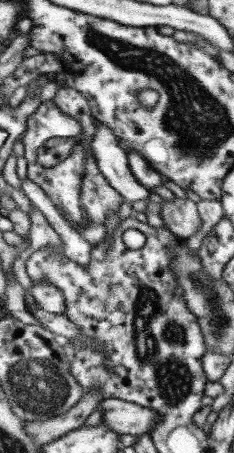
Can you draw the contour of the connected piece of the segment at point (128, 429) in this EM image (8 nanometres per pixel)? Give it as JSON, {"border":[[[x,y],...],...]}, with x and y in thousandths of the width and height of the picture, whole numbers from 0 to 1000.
{"border":[[[449,879],[415,890],[432,903],[432,932],[491,956],[603,960],[645,956],[671,934],[662,907],[500,879]]]}

